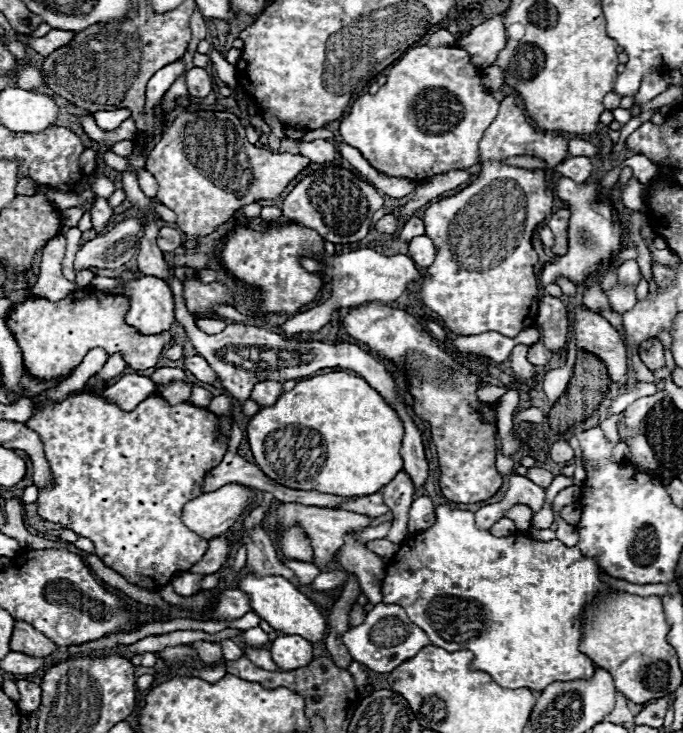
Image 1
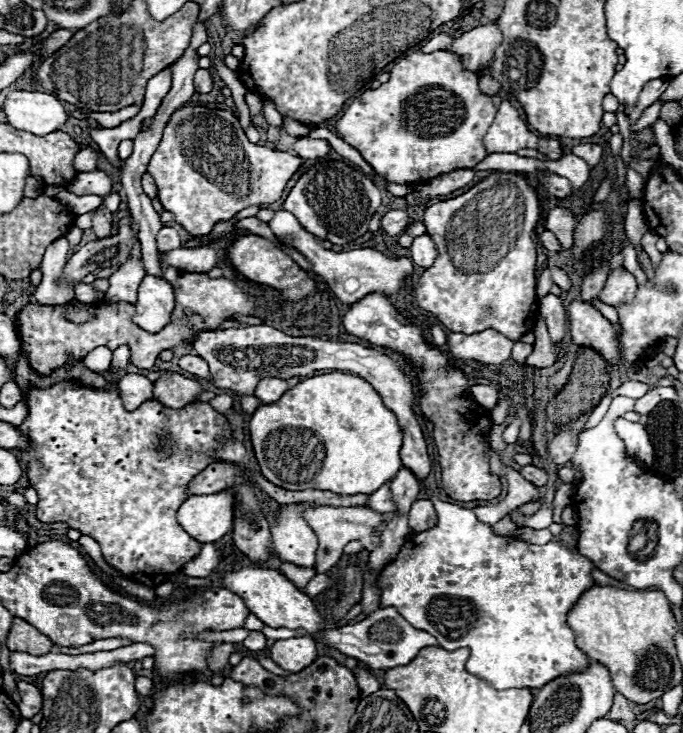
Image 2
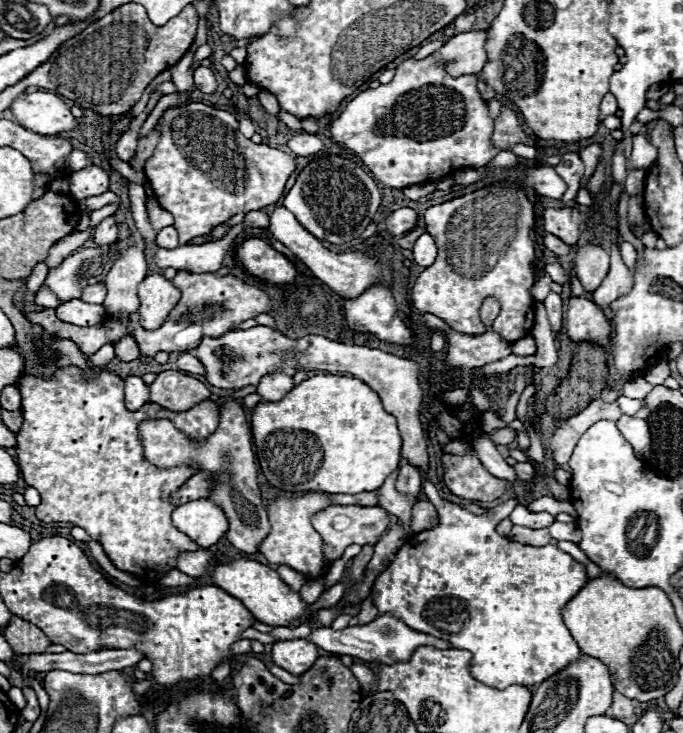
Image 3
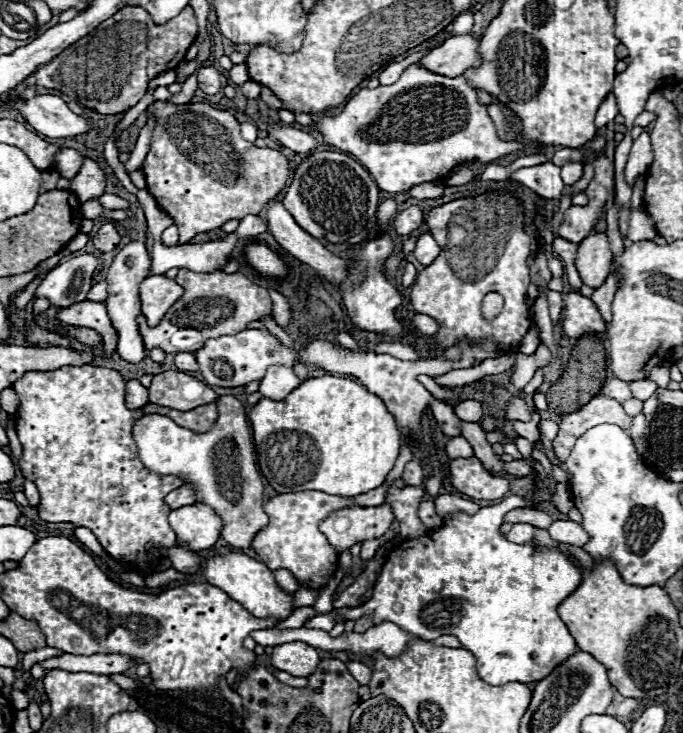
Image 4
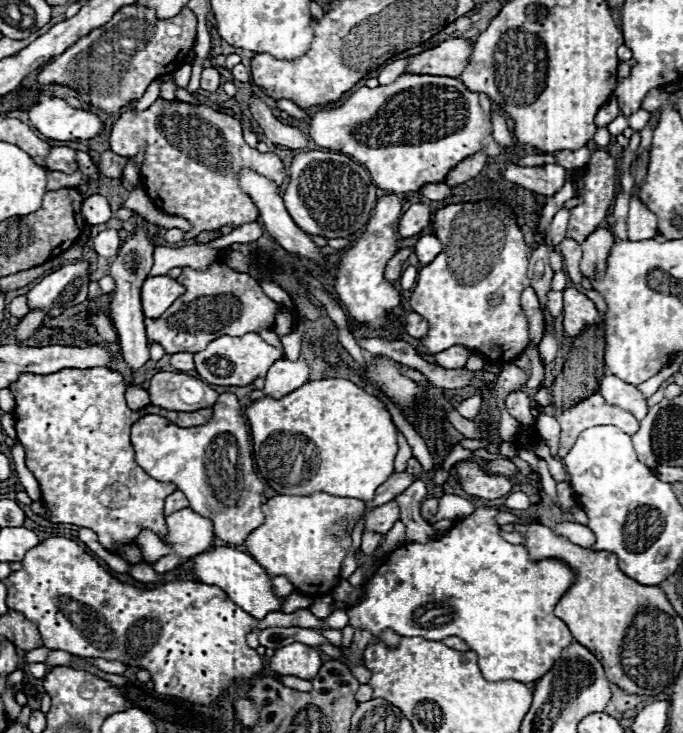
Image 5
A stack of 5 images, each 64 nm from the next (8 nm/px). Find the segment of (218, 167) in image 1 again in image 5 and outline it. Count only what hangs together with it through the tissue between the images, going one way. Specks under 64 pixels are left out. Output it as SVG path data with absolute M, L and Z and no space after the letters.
M158 98L148 110L138 112L132 108L122 114L112 128L110 148L116 154L144 150L140 176L146 194L164 212L192 222L194 228L184 234L186 240L204 230L220 230L222 226L238 228L258 220L256 204L238 186L238 170L250 166L276 184L282 184L286 178L286 168L276 154L262 154L244 142L238 120L208 106L192 106L178 100Z

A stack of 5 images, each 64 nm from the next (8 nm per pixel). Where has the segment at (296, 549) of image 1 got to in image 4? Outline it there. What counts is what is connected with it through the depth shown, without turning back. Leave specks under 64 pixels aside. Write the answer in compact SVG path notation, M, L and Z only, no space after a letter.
M316 490L278 494L264 504L264 512L268 514L270 522L254 536L252 550L272 572L286 568L300 582L302 588L322 590L338 568L338 552L320 532L320 522L326 520L332 512L350 506L356 506L352 498L330 496Z

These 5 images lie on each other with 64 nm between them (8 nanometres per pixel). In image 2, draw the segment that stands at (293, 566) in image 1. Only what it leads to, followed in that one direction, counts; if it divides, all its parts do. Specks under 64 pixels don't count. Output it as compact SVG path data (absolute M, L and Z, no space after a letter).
M282 562L280 572L282 572L296 588L304 588L304 586L310 582L310 578L316 574L314 568L300 568L300 566L294 566L294 564L290 564L290 562Z

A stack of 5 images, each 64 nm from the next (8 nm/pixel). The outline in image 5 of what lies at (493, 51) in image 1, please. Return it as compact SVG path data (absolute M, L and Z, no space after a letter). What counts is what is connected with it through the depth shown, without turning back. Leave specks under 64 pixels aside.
M452 38L442 42L432 50L424 50L416 56L410 56L404 72L426 72L430 76L454 76L458 78L468 56L472 52L472 42L464 38Z

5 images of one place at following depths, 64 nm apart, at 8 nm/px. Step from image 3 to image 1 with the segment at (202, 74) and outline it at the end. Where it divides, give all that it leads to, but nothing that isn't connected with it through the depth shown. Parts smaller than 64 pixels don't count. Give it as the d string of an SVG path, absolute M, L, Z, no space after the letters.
M192 68L186 76L186 86L190 90L190 96L198 96L204 98L210 94L212 90L212 80L210 74L204 68Z

